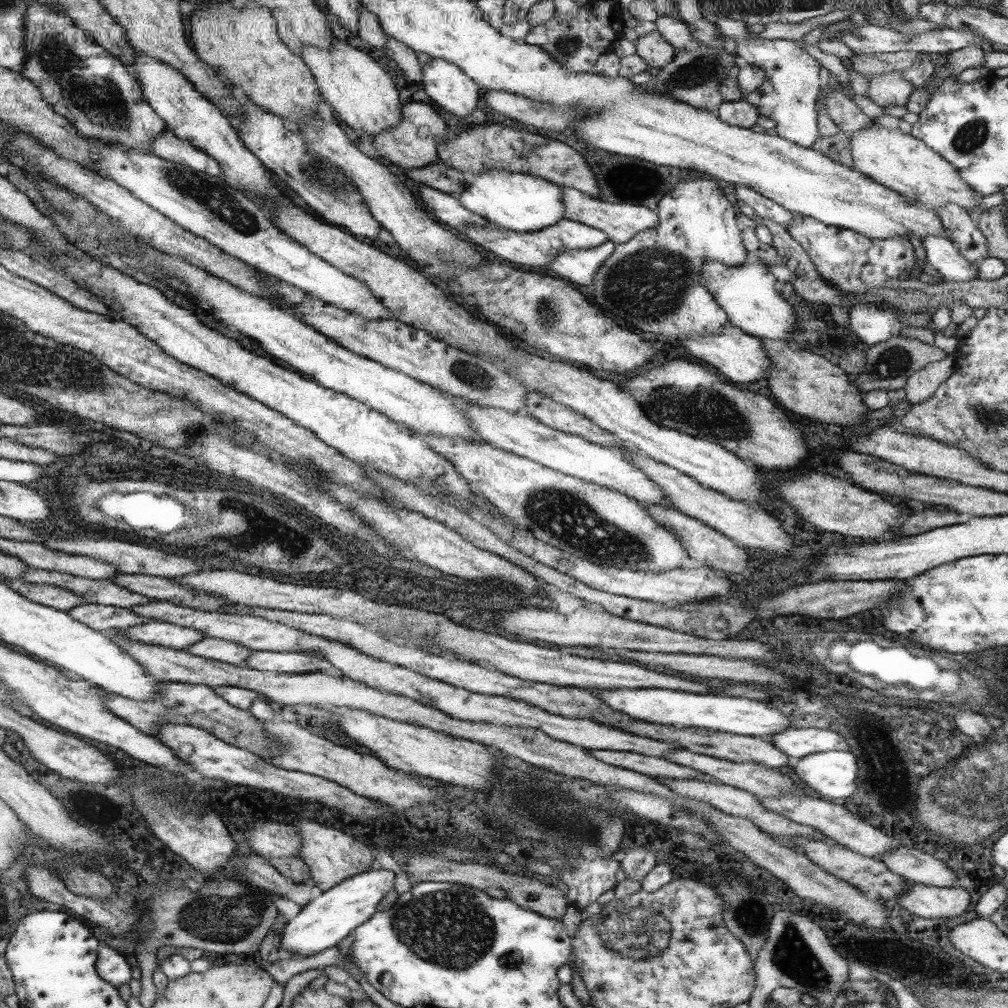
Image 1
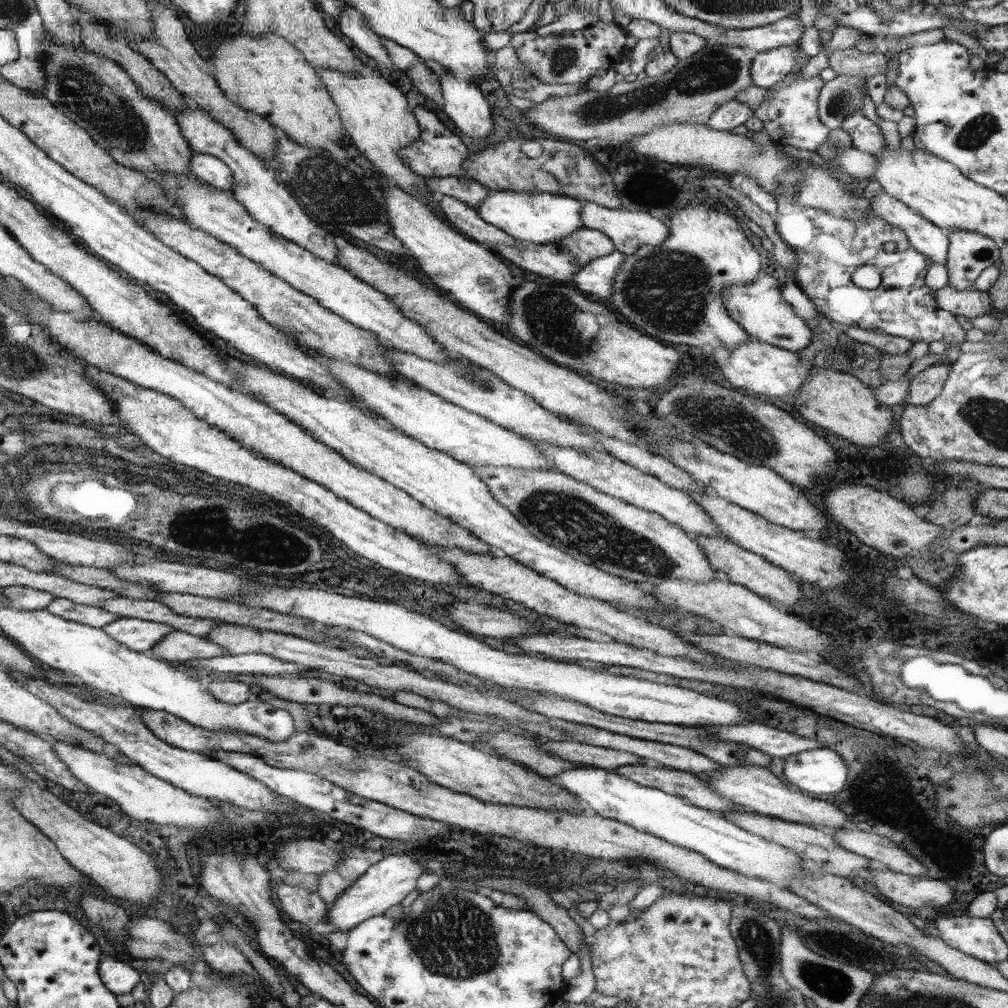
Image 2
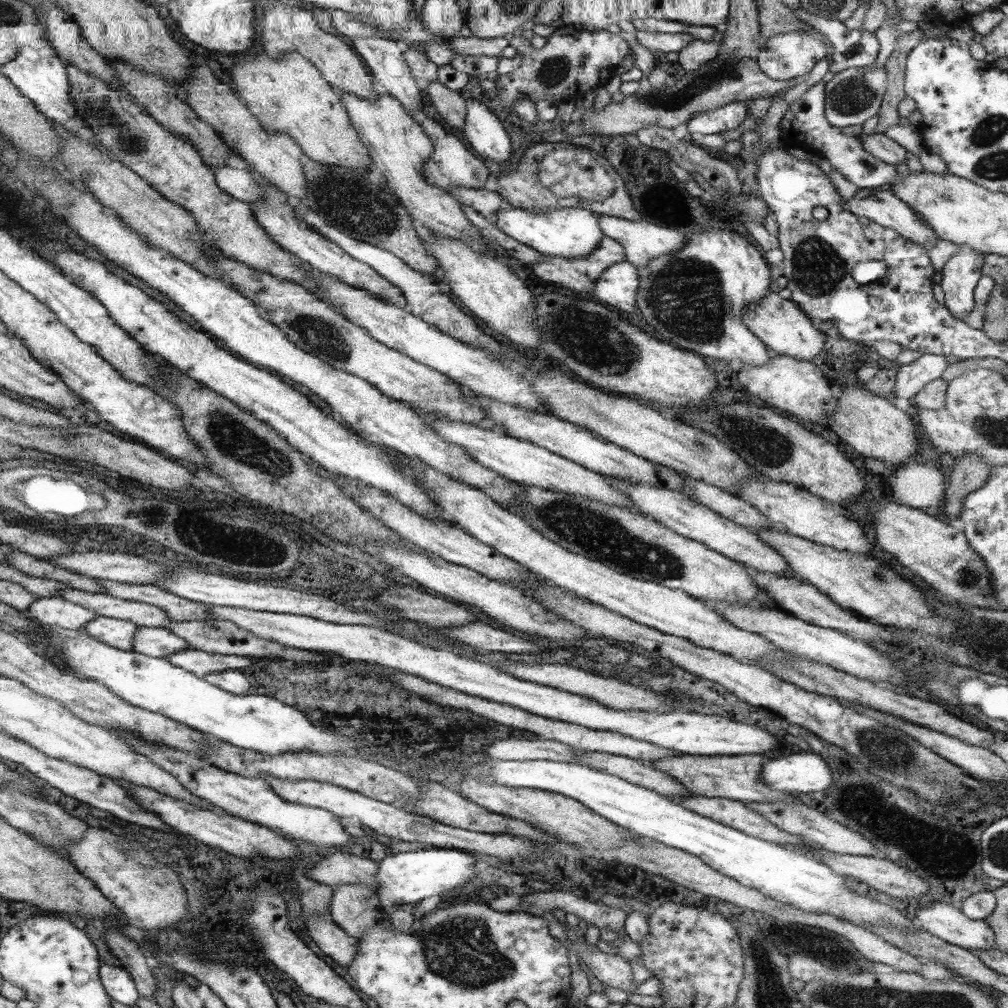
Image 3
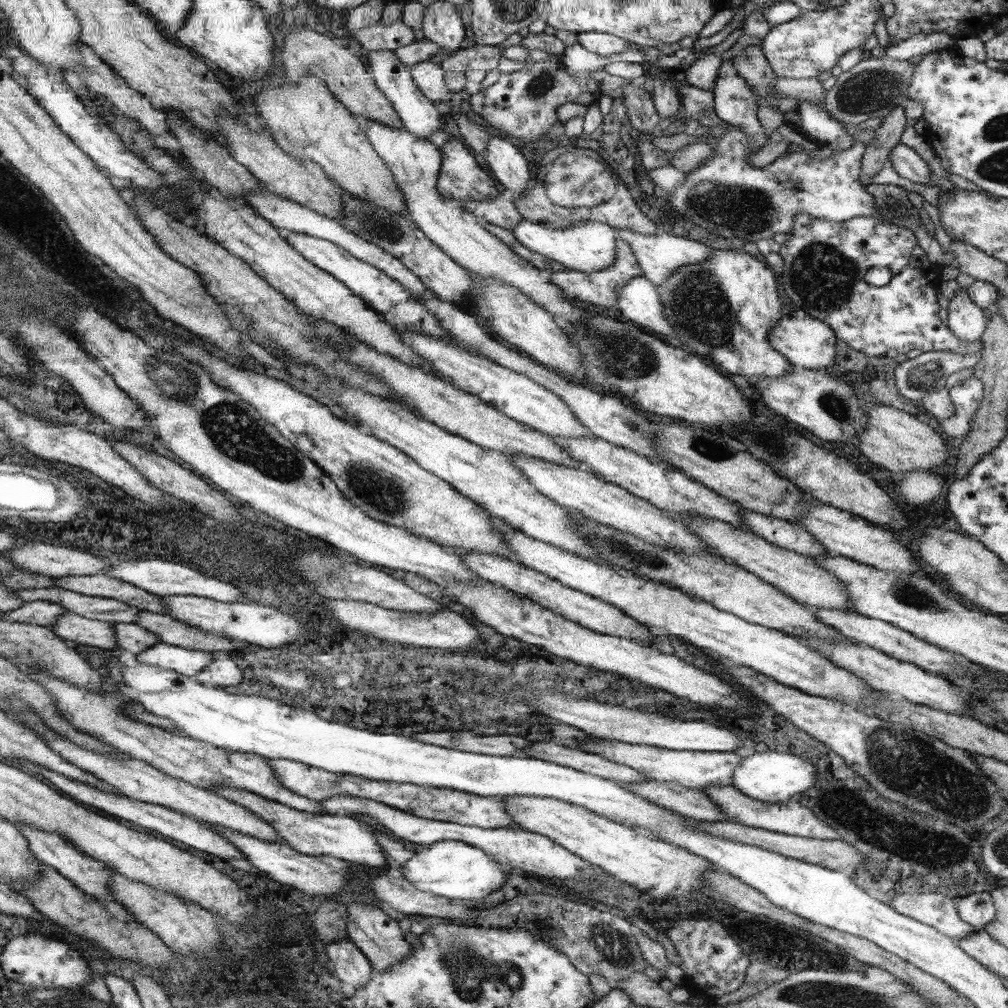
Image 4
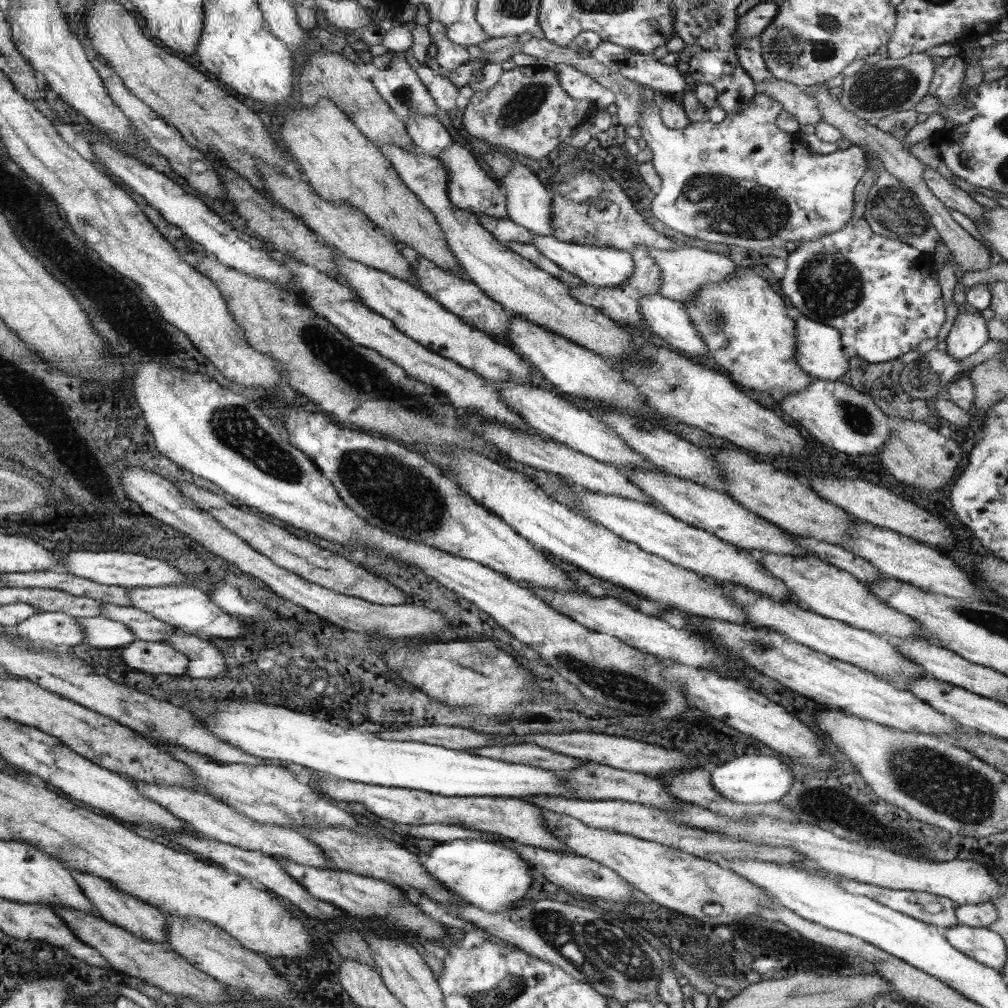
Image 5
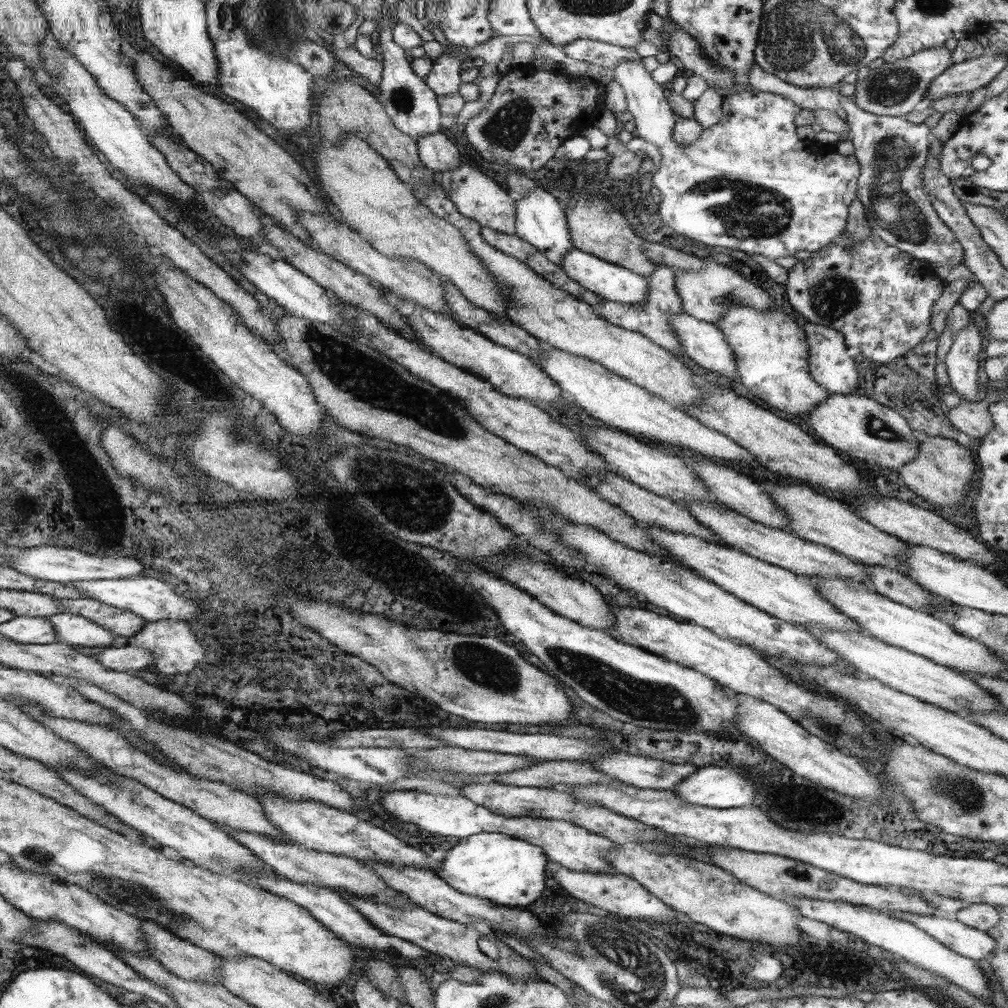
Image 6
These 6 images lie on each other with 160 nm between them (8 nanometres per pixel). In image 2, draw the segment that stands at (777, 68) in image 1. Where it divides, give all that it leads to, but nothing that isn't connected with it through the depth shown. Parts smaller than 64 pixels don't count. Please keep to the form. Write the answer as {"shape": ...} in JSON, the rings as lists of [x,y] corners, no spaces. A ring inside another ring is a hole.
{"shape":[[[799,48],[796,51],[796,69],[770,89],[766,89],[766,99],[753,115],[764,123],[765,130],[776,144],[792,146],[800,150],[817,151],[826,144],[830,129],[818,117],[818,96],[825,82],[821,78],[800,79],[800,72],[808,64],[810,57]]]}

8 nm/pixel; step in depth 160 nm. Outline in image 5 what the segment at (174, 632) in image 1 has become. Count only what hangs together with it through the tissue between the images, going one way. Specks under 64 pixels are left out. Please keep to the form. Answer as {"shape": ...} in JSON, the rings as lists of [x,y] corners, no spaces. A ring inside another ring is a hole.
{"shape":[[[38,612],[32,614],[24,623],[15,627],[15,632],[22,639],[39,642],[48,648],[62,647],[70,649],[85,642],[82,626],[76,618],[64,612]]]}

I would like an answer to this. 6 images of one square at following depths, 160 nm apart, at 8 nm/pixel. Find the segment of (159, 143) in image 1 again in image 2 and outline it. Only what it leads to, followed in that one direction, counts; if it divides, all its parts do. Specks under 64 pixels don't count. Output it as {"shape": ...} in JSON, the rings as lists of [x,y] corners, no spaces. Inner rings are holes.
{"shape":[[[194,152],[191,158],[191,169],[203,182],[222,190],[232,191],[234,173],[223,160],[210,154]]]}

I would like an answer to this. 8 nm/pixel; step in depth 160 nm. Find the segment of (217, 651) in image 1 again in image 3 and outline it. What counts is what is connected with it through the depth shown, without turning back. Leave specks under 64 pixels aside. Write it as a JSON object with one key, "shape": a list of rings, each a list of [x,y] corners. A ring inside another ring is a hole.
{"shape":[[[140,626],[134,634],[133,651],[146,656],[165,658],[186,649],[188,643],[166,628]]]}

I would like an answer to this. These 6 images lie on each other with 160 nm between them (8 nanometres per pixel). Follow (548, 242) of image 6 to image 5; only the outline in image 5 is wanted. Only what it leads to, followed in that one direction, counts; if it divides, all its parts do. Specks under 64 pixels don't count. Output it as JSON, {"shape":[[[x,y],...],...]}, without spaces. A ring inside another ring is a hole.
{"shape":[[[515,163],[513,167],[501,178],[499,182],[504,188],[505,196],[508,198],[508,216],[512,223],[527,228],[535,236],[550,236],[555,231],[550,223],[552,212],[550,205],[553,204],[551,190],[548,190],[534,172],[530,172],[525,165]]]}

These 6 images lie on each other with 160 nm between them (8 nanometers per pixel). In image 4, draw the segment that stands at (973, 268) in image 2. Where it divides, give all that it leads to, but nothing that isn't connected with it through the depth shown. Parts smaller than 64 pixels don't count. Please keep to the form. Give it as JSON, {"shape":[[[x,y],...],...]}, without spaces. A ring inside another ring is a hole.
{"shape":[[[959,288],[948,305],[948,328],[960,339],[978,340],[985,331],[987,316],[984,309],[970,300],[966,288]]]}

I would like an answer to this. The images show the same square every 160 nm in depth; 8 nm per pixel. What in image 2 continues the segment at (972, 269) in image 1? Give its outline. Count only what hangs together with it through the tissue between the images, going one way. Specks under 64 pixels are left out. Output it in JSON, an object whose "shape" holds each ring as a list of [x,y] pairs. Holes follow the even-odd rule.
{"shape":[[[874,193],[870,209],[876,217],[904,232],[909,243],[918,252],[925,254],[933,262],[945,265],[949,249],[947,231],[918,216],[914,210],[888,193],[882,196]]]}

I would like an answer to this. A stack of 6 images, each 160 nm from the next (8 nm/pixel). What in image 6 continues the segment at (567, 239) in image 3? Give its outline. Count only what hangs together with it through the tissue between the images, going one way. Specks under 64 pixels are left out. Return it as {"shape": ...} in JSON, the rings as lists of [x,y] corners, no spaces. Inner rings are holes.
{"shape":[[[573,248],[565,254],[560,267],[566,271],[572,280],[590,292],[595,292],[604,300],[613,300],[628,306],[639,306],[639,304],[647,302],[650,295],[649,279],[632,272],[628,268],[622,268],[622,265],[610,264],[610,261],[602,260],[601,257],[594,256],[593,253],[582,252]]]}

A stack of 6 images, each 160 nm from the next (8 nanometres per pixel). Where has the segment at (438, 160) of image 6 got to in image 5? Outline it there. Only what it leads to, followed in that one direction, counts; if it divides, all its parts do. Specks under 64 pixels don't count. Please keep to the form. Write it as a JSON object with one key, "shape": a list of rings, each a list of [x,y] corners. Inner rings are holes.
{"shape":[[[414,111],[410,114],[405,124],[413,144],[428,156],[439,158],[441,152],[446,151],[452,145],[450,132],[438,121],[436,115],[422,116]]]}

